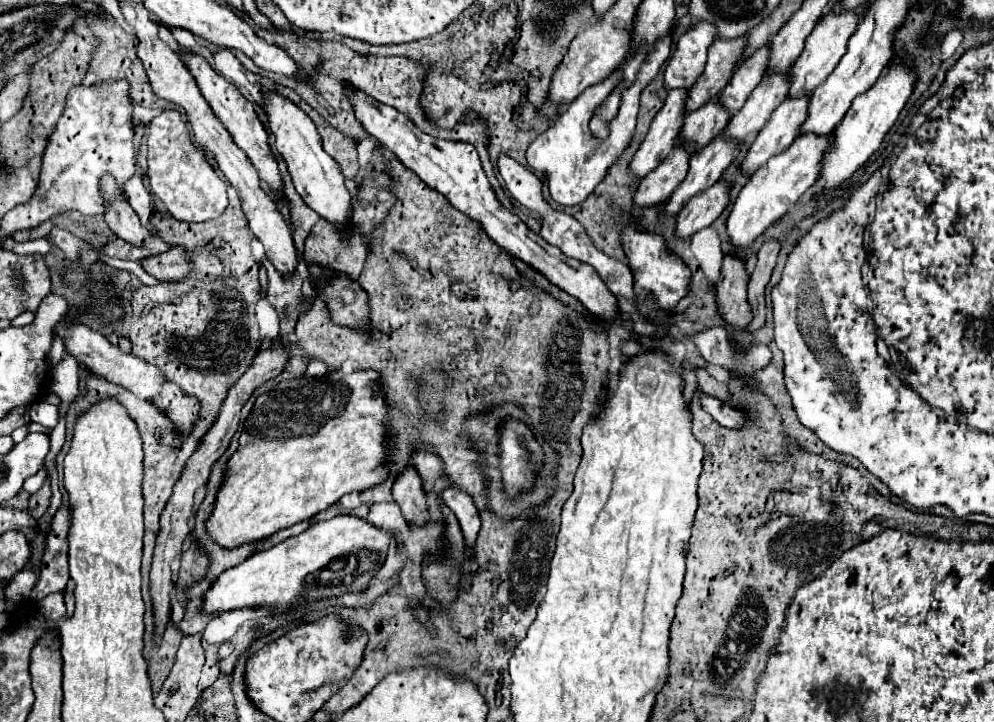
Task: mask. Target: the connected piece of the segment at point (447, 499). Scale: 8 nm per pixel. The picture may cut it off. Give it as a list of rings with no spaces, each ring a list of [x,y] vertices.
[[[451,485],[451,487],[447,487],[447,489],[441,493],[441,499],[443,499],[443,503],[447,503],[447,507],[455,513],[455,517],[457,517],[457,521],[459,521],[459,525],[461,525],[465,543],[467,543],[467,545],[473,545],[475,539],[477,539],[481,521],[479,521],[479,511],[477,511],[471,495],[465,493],[463,489]]]

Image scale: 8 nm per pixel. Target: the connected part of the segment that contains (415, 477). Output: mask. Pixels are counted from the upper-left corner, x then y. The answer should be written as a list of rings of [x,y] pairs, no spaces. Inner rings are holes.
[[[407,467],[393,483],[393,499],[401,507],[407,523],[419,525],[419,527],[427,523],[429,519],[427,497],[425,497],[423,481],[413,467]]]

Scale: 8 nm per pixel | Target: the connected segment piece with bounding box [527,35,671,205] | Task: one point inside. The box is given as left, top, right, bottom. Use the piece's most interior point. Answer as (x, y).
(574, 161)

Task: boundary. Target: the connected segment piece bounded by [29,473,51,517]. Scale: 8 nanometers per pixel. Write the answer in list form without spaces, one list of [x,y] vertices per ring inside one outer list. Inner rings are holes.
[[[47,473],[47,479],[43,483],[43,487],[31,495],[29,499],[29,511],[31,515],[35,517],[43,517],[45,511],[49,509],[49,499],[51,499],[51,479],[49,479],[49,473]]]

